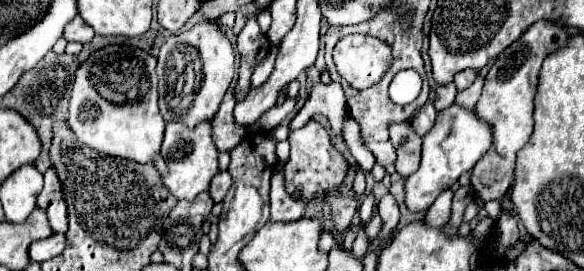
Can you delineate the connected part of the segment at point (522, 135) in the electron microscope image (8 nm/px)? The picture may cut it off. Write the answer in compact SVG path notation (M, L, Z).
M540 20L532 24L518 42L506 48L496 58L494 66L488 70L482 96L476 104L476 116L480 116L480 120L486 120L492 126L494 140L490 144L490 152L486 152L486 156L482 156L482 160L478 160L478 164L472 168L472 188L476 190L476 196L482 202L500 200L508 192L514 180L516 154L532 134L534 94L540 66L544 58L558 46L566 44L566 40L568 40L566 28L548 20Z

